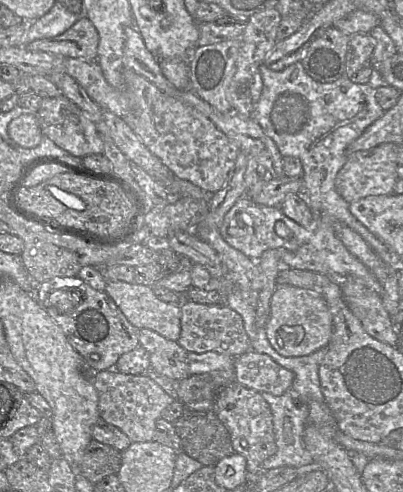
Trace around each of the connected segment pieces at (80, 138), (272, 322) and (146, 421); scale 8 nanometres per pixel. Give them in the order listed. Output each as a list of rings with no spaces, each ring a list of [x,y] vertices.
[[[64,95],[42,98],[36,115],[42,135],[46,135],[69,154],[81,158],[92,154],[103,154],[104,143],[95,123],[89,120],[76,104]]]
[[[276,285],[265,329],[270,345],[281,356],[307,356],[329,344],[333,333],[331,310],[319,294],[291,285]]]
[[[114,370],[94,372],[92,383],[98,393],[100,418],[124,432],[132,443],[155,439],[156,423],[174,399],[146,375],[130,375]]]

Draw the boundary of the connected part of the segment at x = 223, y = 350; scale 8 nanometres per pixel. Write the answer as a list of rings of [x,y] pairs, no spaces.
[[[183,301],[181,334],[178,343],[189,353],[216,352],[236,358],[250,350],[242,317],[226,305],[206,305]]]

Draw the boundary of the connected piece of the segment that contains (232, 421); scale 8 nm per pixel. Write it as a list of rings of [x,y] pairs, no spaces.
[[[234,381],[220,390],[213,412],[228,429],[234,452],[245,457],[248,474],[260,474],[262,464],[277,451],[271,408],[262,393]]]

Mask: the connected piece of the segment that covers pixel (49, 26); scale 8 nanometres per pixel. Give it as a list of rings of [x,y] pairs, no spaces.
[[[55,2],[46,14],[33,22],[28,33],[21,38],[21,46],[26,46],[34,40],[58,36],[79,19],[77,14],[68,11],[59,2]]]

